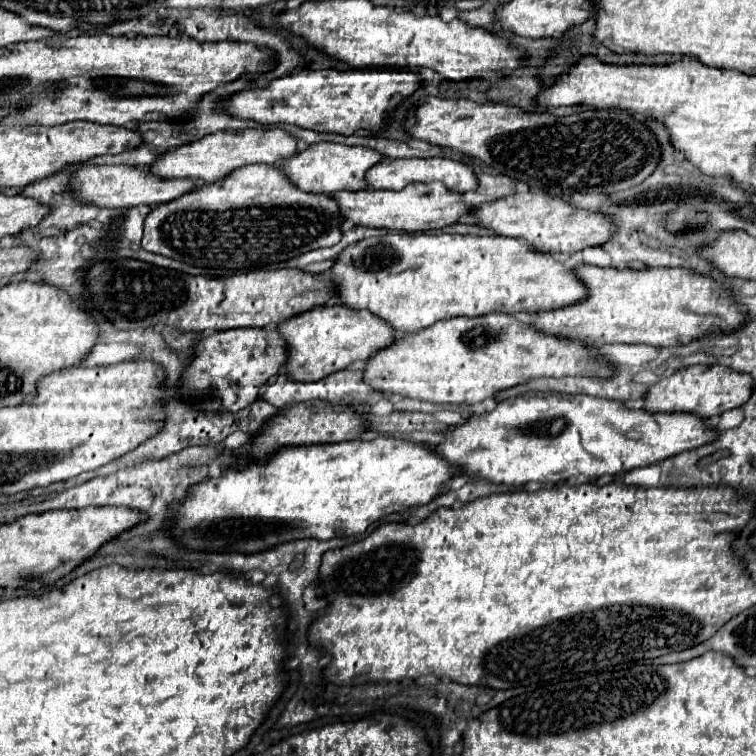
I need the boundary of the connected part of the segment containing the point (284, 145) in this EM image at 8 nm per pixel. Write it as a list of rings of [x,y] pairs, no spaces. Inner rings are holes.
[[[278,127],[276,129],[244,129],[240,133],[218,131],[218,133],[202,137],[200,141],[194,141],[194,143],[188,143],[188,145],[182,145],[164,153],[152,165],[152,173],[164,175],[170,179],[184,177],[184,179],[196,179],[202,183],[216,183],[244,165],[254,165],[254,163],[274,165],[296,153],[298,153],[298,139]]]

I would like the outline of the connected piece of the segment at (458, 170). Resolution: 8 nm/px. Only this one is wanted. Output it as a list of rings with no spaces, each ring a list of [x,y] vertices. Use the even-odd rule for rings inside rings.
[[[432,157],[432,159],[384,159],[382,163],[374,165],[366,173],[368,187],[374,189],[404,189],[410,183],[430,183],[430,181],[442,181],[452,191],[474,191],[478,187],[478,179],[474,175],[474,169],[466,163],[458,163],[446,157]]]

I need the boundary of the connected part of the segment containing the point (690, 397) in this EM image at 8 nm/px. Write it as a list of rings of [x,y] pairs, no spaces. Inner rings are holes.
[[[692,365],[686,369],[678,369],[668,377],[662,377],[646,395],[644,409],[658,413],[696,413],[700,417],[720,415],[724,411],[742,407],[752,395],[752,377],[732,371],[724,365]]]

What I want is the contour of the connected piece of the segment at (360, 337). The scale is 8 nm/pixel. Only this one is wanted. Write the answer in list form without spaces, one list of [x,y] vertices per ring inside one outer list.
[[[338,303],[296,315],[280,323],[278,331],[288,343],[286,369],[296,381],[324,379],[324,375],[342,371],[354,361],[366,361],[380,349],[392,345],[398,337],[396,329],[392,329],[384,319],[372,315],[370,311],[358,311]]]

